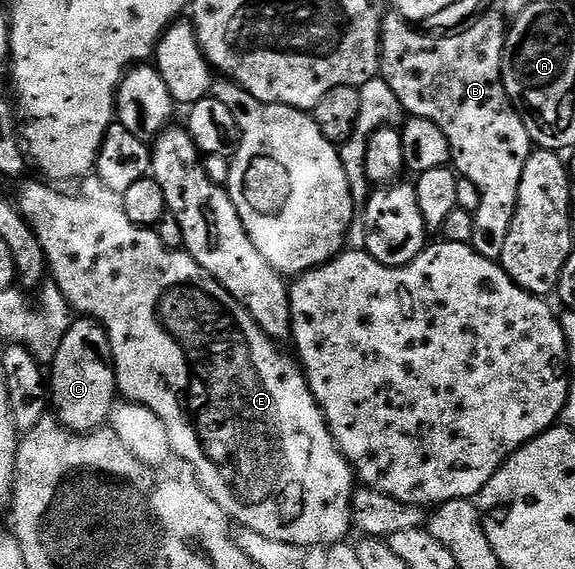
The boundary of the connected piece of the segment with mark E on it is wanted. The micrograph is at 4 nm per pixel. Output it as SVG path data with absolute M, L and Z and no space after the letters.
M42 183L19 185L18 199L16 198L18 212L28 221L32 233L36 233L44 249L49 274L52 279L54 275L54 283L58 286L57 294L65 299L73 310L75 307L79 316L95 319L105 327L112 345L114 372L118 375L119 392L129 402L139 403L152 409L152 413L156 413L156 417L164 421L164 429L168 429L168 441L172 441L174 455L183 459L188 465L192 465L208 497L212 497L212 501L216 501L216 505L220 505L220 509L224 509L224 513L230 516L239 528L260 533L268 537L268 541L284 541L288 545L296 545L303 549L309 547L329 549L335 543L343 542L349 536L346 534L352 531L354 521L352 497L356 490L356 476L354 468L342 456L342 451L336 445L324 413L310 391L306 372L302 370L297 358L290 356L289 359L278 348L281 346L262 332L260 325L252 321L250 314L185 249L164 245L164 241L160 241L157 230L128 221L128 213L124 213L124 209L117 202L105 203L102 199L81 199L78 195L61 195L60 192L45 187L50 185Z

